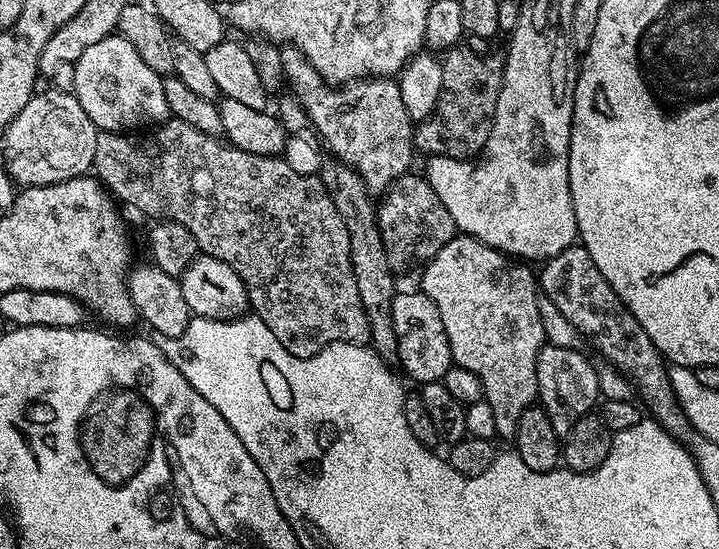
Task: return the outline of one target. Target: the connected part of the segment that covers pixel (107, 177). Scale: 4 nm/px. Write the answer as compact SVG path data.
M169 118L163 124L153 127L143 134L97 131L91 171L94 173L95 179L109 189L117 201L125 200L126 203L133 204L138 211L152 216L148 218L164 217L186 226L186 230L190 230L190 234L194 234L194 242L198 242L203 255L213 256L226 262L226 266L230 266L230 270L234 270L234 274L238 274L238 278L242 278L242 286L246 286L249 309L262 322L266 322L266 326L270 326L270 334L274 334L274 338L278 338L278 342L282 342L282 346L291 356L313 356L315 352L321 352L331 344L367 345L369 343L370 326L366 322L366 310L362 310L362 298L358 298L358 282L354 279L353 266L350 265L349 234L330 194L322 186L319 175L298 174L297 171L290 170L290 166L280 156L246 154L246 150L238 150L233 144L229 144L227 139L202 134L202 130L194 130L194 126L189 126L186 122L175 118Z

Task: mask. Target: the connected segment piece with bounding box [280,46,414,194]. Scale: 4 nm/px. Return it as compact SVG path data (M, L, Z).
M284 46L280 53L287 87L292 87L291 95L304 107L307 123L316 127L329 153L355 170L369 192L387 192L411 169L414 157L414 121L406 114L399 83L392 78L369 78L333 86L314 70L302 50Z

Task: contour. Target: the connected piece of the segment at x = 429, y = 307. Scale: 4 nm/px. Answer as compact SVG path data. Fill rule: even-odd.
M397 291L395 298L392 300L392 317L394 318L394 330L398 333L398 354L400 355L399 367L405 368L414 379L417 385L435 384L443 381L444 375L454 367L452 355L450 354L450 342L446 338L446 330L442 326L442 318L438 318L438 310L434 302L425 296L423 291L416 292Z

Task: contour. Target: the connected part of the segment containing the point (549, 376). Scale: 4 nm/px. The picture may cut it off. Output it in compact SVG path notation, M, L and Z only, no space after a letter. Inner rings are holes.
M545 343L538 354L536 363L538 404L550 414L550 423L554 426L554 434L558 434L561 438L567 434L570 426L574 426L574 422L578 422L578 418L589 415L601 399L600 373L597 365L592 365L579 352L580 350L576 346L567 348Z

